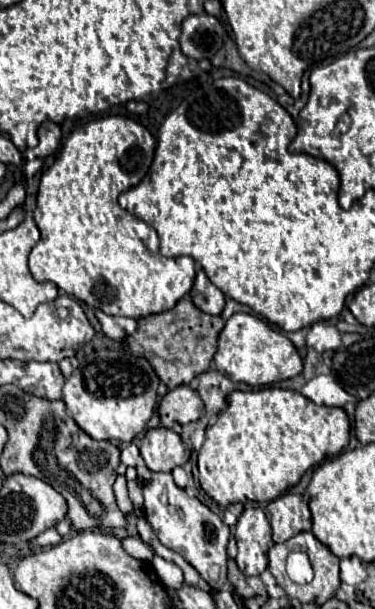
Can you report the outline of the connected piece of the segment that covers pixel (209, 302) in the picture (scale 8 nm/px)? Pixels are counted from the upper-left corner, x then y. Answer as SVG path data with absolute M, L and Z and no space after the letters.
M203 270L197 272L197 278L195 278L195 284L189 292L193 304L205 312L205 314L213 314L213 316L219 316L225 308L225 294L211 284L211 280L207 278L207 274Z

